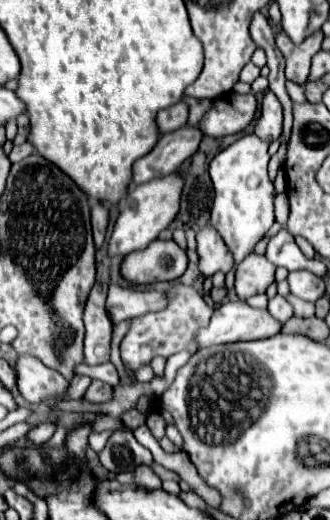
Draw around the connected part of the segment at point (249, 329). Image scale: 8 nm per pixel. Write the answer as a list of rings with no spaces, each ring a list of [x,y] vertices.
[[[223,302],[211,316],[211,322],[205,328],[199,328],[195,334],[197,350],[231,344],[243,340],[261,340],[275,336],[281,330],[281,324],[271,318],[267,310],[251,308],[247,302]]]

